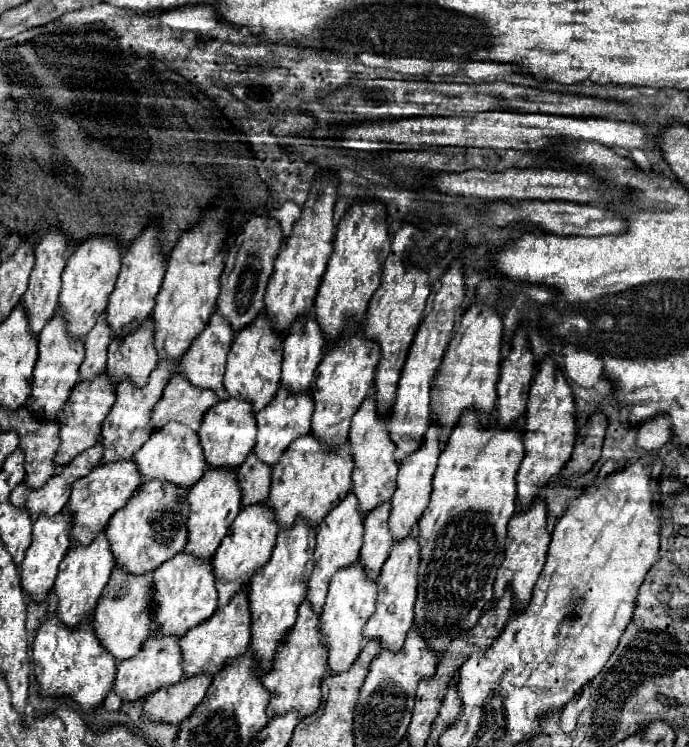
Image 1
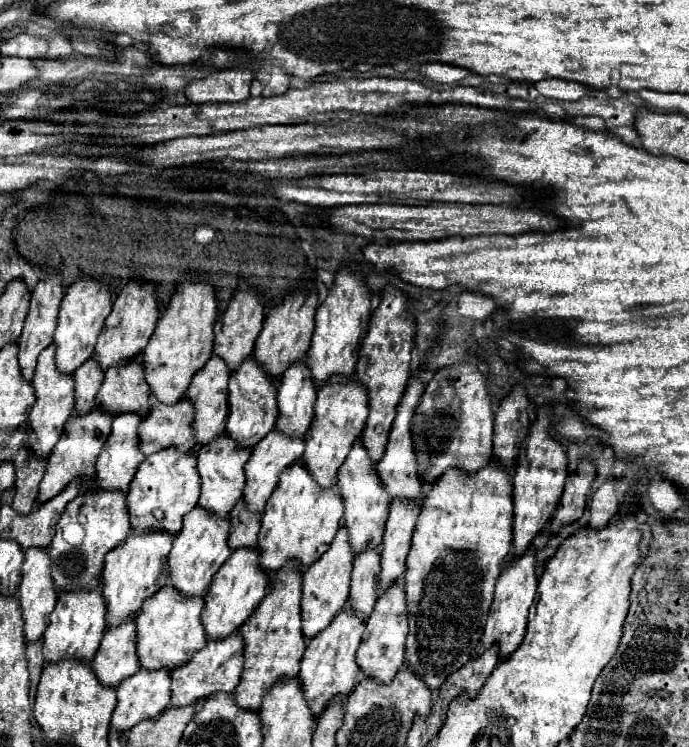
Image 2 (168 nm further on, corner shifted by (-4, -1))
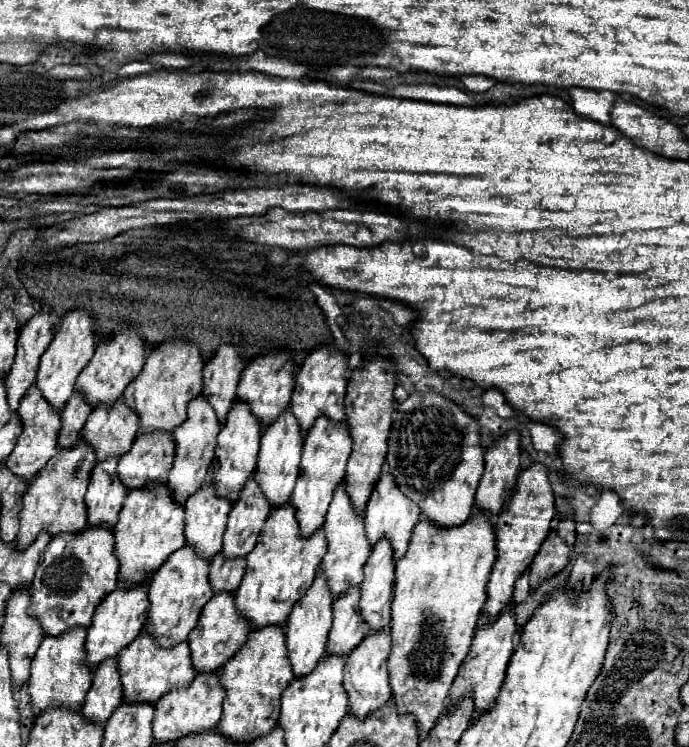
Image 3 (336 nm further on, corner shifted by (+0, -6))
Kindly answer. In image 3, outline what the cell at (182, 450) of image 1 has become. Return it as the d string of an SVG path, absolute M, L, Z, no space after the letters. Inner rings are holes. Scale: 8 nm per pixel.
M166 484L162 486L148 486L142 490L132 490L126 496L126 502L120 510L120 520L114 526L114 556L118 556L118 576L126 588L144 586L154 572L168 560L168 556L184 546L184 508L178 506L168 490Z

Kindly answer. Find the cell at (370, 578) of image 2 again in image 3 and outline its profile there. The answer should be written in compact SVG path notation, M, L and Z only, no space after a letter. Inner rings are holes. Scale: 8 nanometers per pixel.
M358 586L348 590L348 596L340 596L334 600L334 624L328 636L326 644L326 656L330 654L340 654L348 656L368 634L368 626L360 616L358 610L358 600L360 600L360 590Z

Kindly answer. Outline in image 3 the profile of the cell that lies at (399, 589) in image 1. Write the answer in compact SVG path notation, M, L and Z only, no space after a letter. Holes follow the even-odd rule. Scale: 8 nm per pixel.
M380 630L370 636L366 636L354 650L352 654L346 656L346 666L344 666L344 690L348 694L348 706L350 714L358 716L360 720L368 718L368 714L380 710L390 698L390 684L388 684L388 656L390 656L390 630Z

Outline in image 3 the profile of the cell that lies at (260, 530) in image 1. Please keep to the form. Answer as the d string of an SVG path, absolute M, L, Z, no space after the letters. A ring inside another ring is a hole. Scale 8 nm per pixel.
M228 592L216 594L204 606L196 632L192 630L192 634L188 636L190 658L192 658L196 674L198 672L208 672L208 674L218 672L226 664L226 660L230 660L238 652L238 648L244 646L248 634L250 634L250 624L244 618L240 618L240 614L234 606L234 594L228 594Z

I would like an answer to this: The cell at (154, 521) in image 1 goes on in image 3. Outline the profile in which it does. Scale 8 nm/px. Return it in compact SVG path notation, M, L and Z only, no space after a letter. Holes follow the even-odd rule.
M118 586L114 592L110 592L102 600L102 604L96 608L92 626L88 628L88 636L86 636L88 668L96 670L98 664L102 664L104 660L116 658L118 652L126 648L142 632L146 616L148 616L148 588L146 586L132 588L132 590L124 590L122 586Z

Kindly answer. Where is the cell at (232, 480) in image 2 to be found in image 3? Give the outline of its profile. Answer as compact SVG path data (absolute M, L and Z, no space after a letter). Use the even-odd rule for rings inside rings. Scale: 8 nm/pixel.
M206 482L186 502L184 536L186 544L200 554L200 558L212 560L222 550L222 534L226 530L228 512L232 504L214 494L214 486Z

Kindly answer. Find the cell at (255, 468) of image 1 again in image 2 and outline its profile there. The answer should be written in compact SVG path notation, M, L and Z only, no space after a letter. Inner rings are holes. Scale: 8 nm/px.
M240 499L236 509L232 509L232 531L228 537L230 549L254 547L260 531L260 513L248 509L248 503Z

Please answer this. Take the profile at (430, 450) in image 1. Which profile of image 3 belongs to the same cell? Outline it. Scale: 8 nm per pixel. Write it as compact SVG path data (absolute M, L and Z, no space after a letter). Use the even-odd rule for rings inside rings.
M386 540L374 546L364 564L360 594L360 614L370 632L384 630L390 624L390 604L394 596L394 560Z

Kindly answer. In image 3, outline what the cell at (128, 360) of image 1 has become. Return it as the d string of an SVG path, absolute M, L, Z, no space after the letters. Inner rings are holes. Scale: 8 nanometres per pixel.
M118 402L112 408L100 406L92 410L88 422L82 428L82 438L96 452L96 460L108 460L108 456L126 454L140 430L136 412Z

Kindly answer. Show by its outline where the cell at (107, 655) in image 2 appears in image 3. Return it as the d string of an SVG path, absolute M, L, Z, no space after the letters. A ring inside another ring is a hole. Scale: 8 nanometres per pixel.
M116 658L104 660L92 680L92 688L86 694L86 702L82 706L82 716L86 720L94 720L96 724L104 724L108 716L122 704L122 686L120 674L116 670Z

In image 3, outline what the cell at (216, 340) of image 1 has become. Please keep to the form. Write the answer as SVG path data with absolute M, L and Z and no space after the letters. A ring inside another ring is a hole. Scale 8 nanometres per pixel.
M204 396L194 398L188 404L188 420L180 428L176 428L172 434L176 444L176 460L168 474L166 484L168 488L172 488L172 492L176 492L176 500L180 500L180 504L184 504L184 500L188 500L188 496L192 496L192 492L196 492L196 488L200 488L200 484L204 484L204 480L208 478L208 470L214 460L218 432L220 432L220 424L208 400L204 400Z

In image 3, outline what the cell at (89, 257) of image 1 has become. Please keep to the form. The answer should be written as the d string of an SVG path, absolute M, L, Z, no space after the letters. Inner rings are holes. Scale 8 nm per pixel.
M74 310L68 312L62 318L60 328L54 332L54 340L48 346L48 350L42 354L40 360L40 370L36 378L36 388L42 392L44 400L54 408L62 410L68 398L74 394L74 384L76 376L84 370L84 366L92 360L94 356L94 334L92 334L92 318L84 310Z

